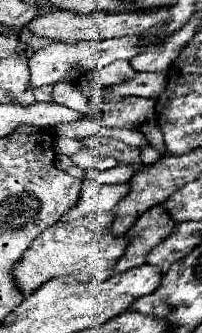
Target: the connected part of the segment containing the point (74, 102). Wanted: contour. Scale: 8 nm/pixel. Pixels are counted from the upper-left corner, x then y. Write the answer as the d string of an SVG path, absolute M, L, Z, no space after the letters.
M57 83L53 87L53 101L67 106L79 113L95 114L95 105L87 103L87 99L70 83Z

